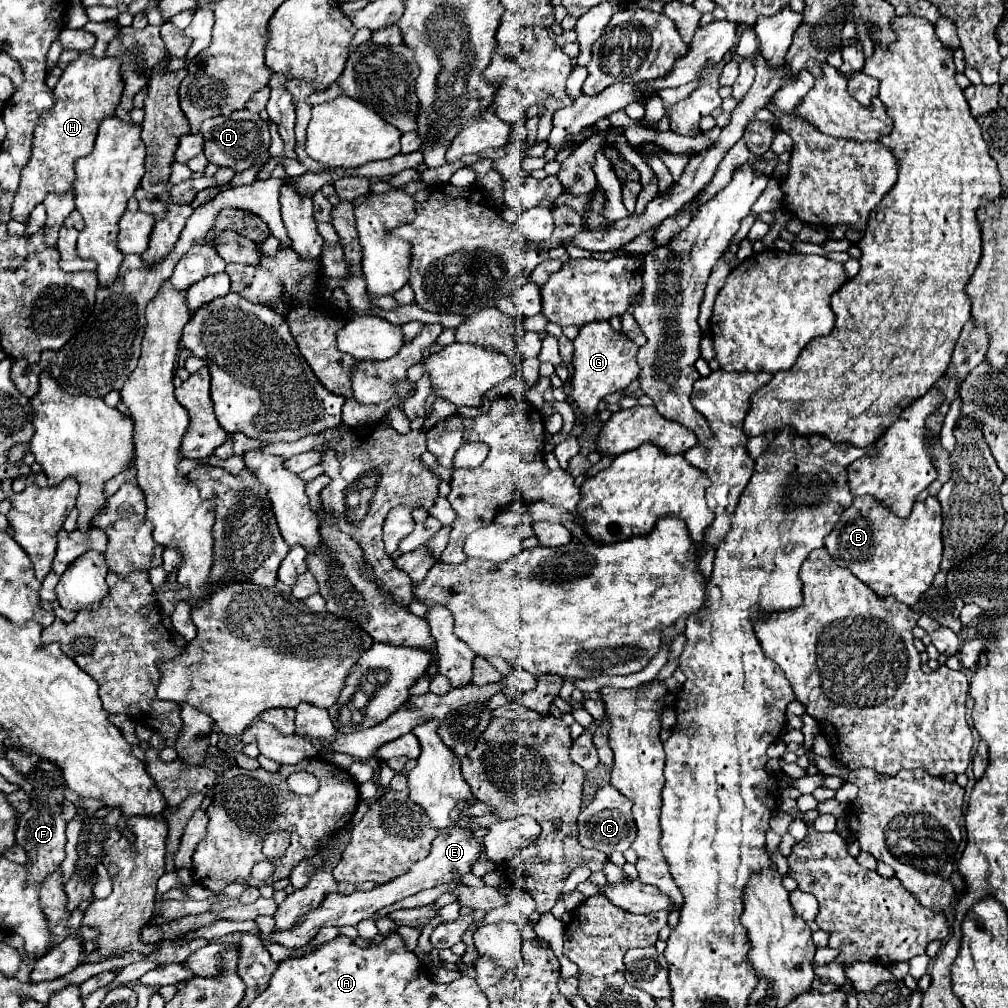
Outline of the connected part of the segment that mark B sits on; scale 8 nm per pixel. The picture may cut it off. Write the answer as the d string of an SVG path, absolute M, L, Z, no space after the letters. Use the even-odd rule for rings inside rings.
M872 497L854 499L852 505L844 511L834 529L826 535L824 547L838 567L850 569L862 583L866 583L878 597L896 597L908 607L920 601L920 595L932 585L934 575L940 571L942 557L942 509L936 497L928 497L924 503L916 503L908 519L900 519Z

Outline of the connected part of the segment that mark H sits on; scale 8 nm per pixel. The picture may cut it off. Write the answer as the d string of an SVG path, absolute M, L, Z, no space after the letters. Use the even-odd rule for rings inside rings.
M80 53L80 57L64 69L54 95L56 105L40 117L40 123L34 131L34 149L32 159L22 171L22 181L14 197L12 219L26 223L32 209L44 201L48 193L68 193L74 181L74 163L76 159L92 153L94 139L98 133L98 125L102 119L114 115L124 81L120 77L120 61L114 57L94 59L88 53Z

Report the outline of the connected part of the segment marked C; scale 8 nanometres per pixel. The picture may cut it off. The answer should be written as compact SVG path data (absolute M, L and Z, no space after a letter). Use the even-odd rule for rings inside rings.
M606 785L602 787L594 801L582 809L580 817L578 817L578 841L584 843L588 849L598 849L606 855L614 853L614 851L620 851L624 853L626 849L630 849L634 837L636 837L636 825L634 825L634 817L632 817L632 801L628 797L624 797L622 793L618 793L612 785Z

